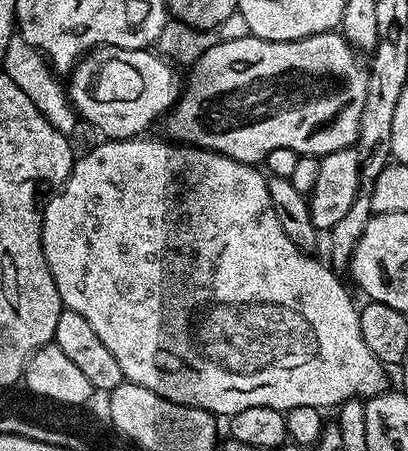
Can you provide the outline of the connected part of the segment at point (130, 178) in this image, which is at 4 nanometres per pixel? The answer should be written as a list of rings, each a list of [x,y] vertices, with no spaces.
[[[141,134],[131,140],[105,139],[100,142],[104,144],[90,149],[81,160],[79,157],[73,163],[68,181],[47,197],[42,208],[44,220],[40,223],[41,246],[63,307],[82,314],[82,318],[90,322],[90,327],[97,332],[98,338],[102,338],[110,354],[114,354],[118,366],[122,366],[125,381],[176,404],[201,408],[220,418],[231,418],[238,414],[238,410],[247,410],[249,406],[270,406],[281,410],[314,406],[329,410],[345,400],[379,396],[385,391],[389,387],[384,377],[386,368],[378,358],[374,358],[374,354],[370,354],[370,346],[366,346],[366,338],[362,338],[358,304],[352,301],[351,294],[336,277],[339,275],[323,259],[315,260],[315,255],[298,250],[298,246],[286,238],[286,230],[282,230],[280,216],[272,205],[268,176],[257,165],[243,164],[217,152],[191,148],[189,144],[178,144],[167,138],[155,140],[150,135]]]

